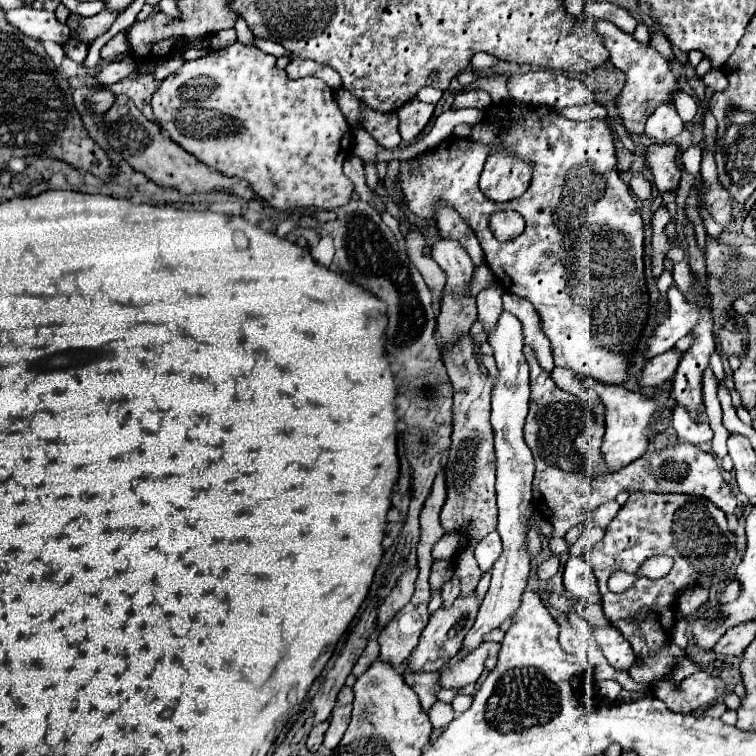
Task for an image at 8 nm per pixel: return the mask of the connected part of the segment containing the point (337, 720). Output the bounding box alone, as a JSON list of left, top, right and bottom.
[324,706,352,750]

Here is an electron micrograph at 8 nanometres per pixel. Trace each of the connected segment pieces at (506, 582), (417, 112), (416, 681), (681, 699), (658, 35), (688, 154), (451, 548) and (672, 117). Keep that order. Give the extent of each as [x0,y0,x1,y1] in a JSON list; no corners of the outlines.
[[456,310,534,660],[398,100,434,144],[404,672,442,712],[650,670,726,714],[652,24,674,62],[681,145,702,177],[432,532,464,560],[646,104,684,142]]

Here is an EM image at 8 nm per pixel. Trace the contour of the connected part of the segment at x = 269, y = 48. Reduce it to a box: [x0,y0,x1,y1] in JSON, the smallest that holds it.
[256,38,296,62]

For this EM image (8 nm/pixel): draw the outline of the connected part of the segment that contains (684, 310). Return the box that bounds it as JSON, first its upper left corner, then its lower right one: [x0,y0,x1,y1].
[646,284,700,358]

